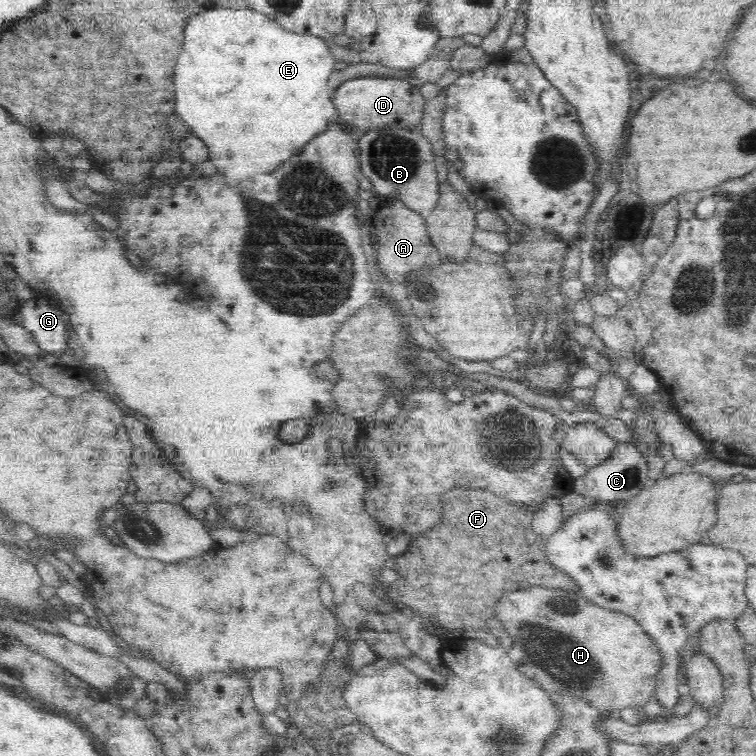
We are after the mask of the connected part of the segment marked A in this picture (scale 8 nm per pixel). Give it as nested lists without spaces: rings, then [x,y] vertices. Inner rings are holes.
[[[392,198],[382,200],[379,208],[380,210],[377,210],[373,217],[373,233],[377,238],[374,270],[384,274],[390,284],[404,286],[406,284],[404,278],[406,278],[408,270],[437,267],[443,262],[442,255],[430,242],[425,214],[414,212],[403,202]]]

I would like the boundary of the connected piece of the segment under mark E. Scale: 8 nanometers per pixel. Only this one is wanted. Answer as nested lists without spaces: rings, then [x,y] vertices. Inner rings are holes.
[[[226,6],[225,8],[210,8],[202,14],[196,14],[188,18],[184,26],[184,46],[177,58],[174,82],[174,113],[177,114],[189,127],[191,132],[201,138],[209,148],[209,160],[216,166],[218,173],[222,175],[226,184],[240,183],[261,173],[269,173],[276,170],[286,158],[294,156],[298,148],[302,148],[306,142],[325,131],[330,122],[336,120],[337,110],[333,105],[332,97],[334,91],[330,91],[327,86],[328,78],[334,72],[334,54],[325,39],[317,36],[301,35],[300,33],[284,30],[272,17],[262,14],[252,8],[234,9]]]

